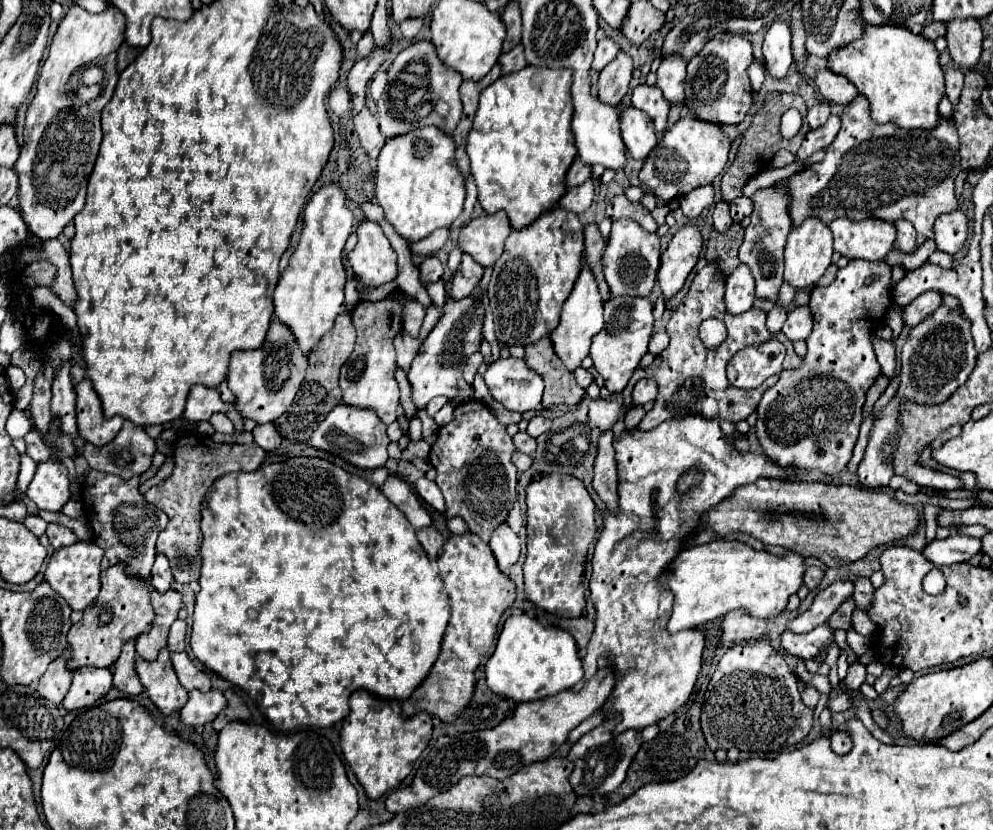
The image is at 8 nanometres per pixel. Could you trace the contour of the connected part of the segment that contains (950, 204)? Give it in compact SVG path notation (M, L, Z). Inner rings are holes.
M857 96L847 104L841 112L841 130L835 140L827 146L827 154L821 162L815 162L791 178L787 178L787 186L791 188L791 220L793 226L801 224L805 218L815 216L829 224L835 218L881 218L887 222L895 222L899 218L909 220L919 234L925 238L933 238L933 224L937 216L945 212L953 212L957 208L955 198L955 178L959 174L959 140L957 128L947 120L941 120L933 130L903 130L893 124L875 124L869 118L869 102L865 96Z

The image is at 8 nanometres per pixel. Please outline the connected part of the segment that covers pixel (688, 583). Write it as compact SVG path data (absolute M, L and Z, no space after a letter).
M715 540L685 548L677 556L669 574L661 580L675 596L667 628L675 634L683 628L703 626L737 608L745 608L757 618L773 618L785 610L789 596L797 594L803 586L805 568L805 558L797 552L775 556L767 550L755 550L741 542Z

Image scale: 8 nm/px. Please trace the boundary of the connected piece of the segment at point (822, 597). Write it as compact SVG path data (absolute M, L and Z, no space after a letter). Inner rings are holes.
M851 580L833 582L829 588L821 590L815 596L811 608L805 614L793 618L787 624L787 628L793 630L793 632L811 632L813 628L825 624L829 620L831 612L835 612L835 608L839 608L839 604L843 600L847 600L851 596L851 592L853 592L853 582Z

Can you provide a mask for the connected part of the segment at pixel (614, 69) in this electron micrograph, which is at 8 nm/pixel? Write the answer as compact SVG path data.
M619 50L615 60L611 60L611 64L607 64L607 68L603 68L599 74L599 84L597 84L599 100L617 106L629 90L631 72L633 72L631 56Z

